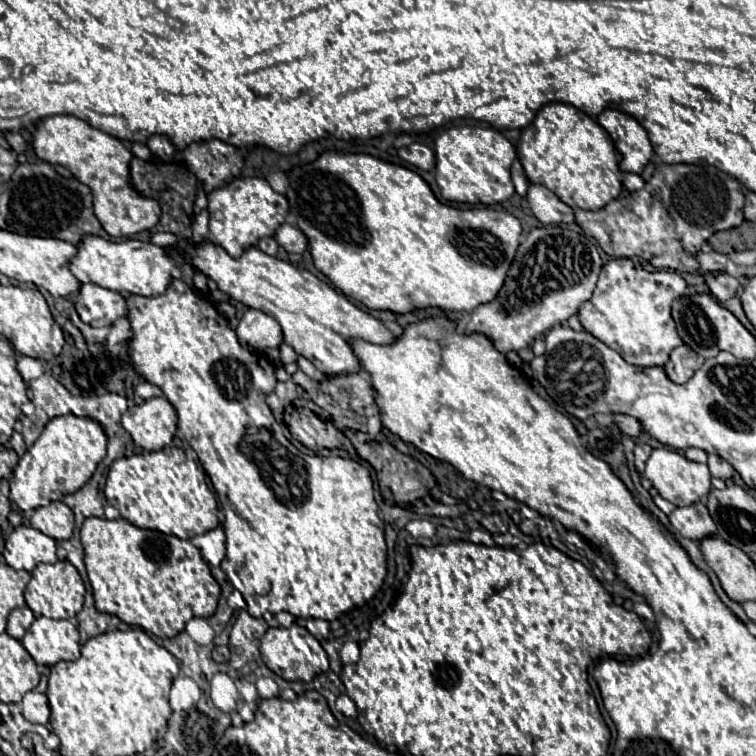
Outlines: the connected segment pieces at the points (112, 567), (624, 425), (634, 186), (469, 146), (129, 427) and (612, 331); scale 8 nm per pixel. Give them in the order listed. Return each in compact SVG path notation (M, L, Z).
M87 517L81 525L81 543L85 549L85 567L89 583L93 587L93 599L97 611L117 615L127 625L141 627L147 633L153 633L161 639L175 637L177 633L181 633L191 617L207 619L215 613L221 589L213 579L209 565L201 557L201 551L189 539L163 535L161 531L141 529L131 525L123 517L113 521Z
M611 415L611 423L613 425L617 425L625 435L629 435L629 437L637 437L637 435L641 435L641 425L637 425L637 419L635 417L629 417L629 415Z
M625 173L623 183L625 183L625 187L629 191L637 191L637 189L641 189L645 185L645 179L641 175L637 175L637 173Z
M457 125L445 129L435 139L435 157L435 179L441 189L441 195L447 201L495 205L507 201L515 193L511 181L511 163L515 159L515 147L493 127Z
M153 397L127 409L121 423L133 441L151 453L171 443L177 431L177 413L165 397Z
M617 257L603 265L593 297L579 309L577 317L587 333L601 339L625 361L637 367L665 365L669 361L669 353L683 343L673 325L671 303L685 291L687 283L679 273L649 273L641 265L633 265L631 259Z

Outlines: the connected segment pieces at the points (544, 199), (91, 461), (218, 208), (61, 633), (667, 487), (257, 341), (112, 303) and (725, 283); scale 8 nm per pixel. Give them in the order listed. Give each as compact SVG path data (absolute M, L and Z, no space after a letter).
M531 183L527 187L527 201L533 211L533 215L543 225L573 225L573 209L565 205L555 193L551 193L547 187Z
M77 415L53 417L33 447L19 459L11 479L11 501L19 511L31 511L79 491L93 475L97 463L105 457L105 447L105 429L95 419Z
M233 177L223 187L209 193L209 233L231 257L239 257L247 247L257 245L261 237L271 237L279 225L285 223L289 211L287 199L273 191L263 177Z
M37 617L21 643L41 665L75 661L79 657L79 631L67 619L55 621L47 617Z
M669 447L653 449L651 457L647 459L647 467L643 475L653 483L653 487L659 491L663 499L671 501L677 507L685 507L685 505L691 505L693 501L705 499L711 489L711 475L709 475L707 465L689 461L683 453L669 449Z
M247 309L235 333L241 347L249 351L263 351L267 347L279 347L283 343L281 327L277 325L277 321L257 309Z
M83 283L79 287L75 295L75 309L81 321L91 327L109 327L115 319L127 315L123 295L95 283Z
M711 275L711 277L707 277L705 279L707 281L707 285L709 285L709 291L715 295L715 299L719 299L721 303L723 301L729 301L731 297L735 297L737 295L737 291L739 291L739 287L741 287L741 283L739 283L739 279L737 277L733 277L733 275Z

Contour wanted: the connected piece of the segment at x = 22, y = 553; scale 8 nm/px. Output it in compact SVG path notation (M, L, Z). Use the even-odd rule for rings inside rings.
M19 525L5 541L5 561L13 569L33 571L39 563L53 563L57 561L55 555L55 539L47 537L45 533Z

